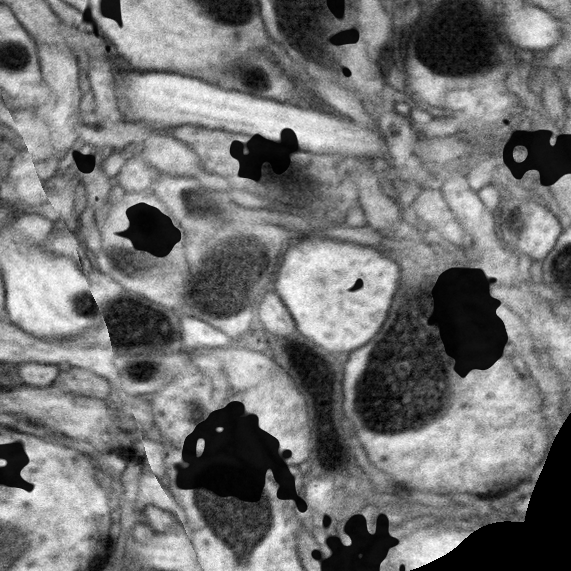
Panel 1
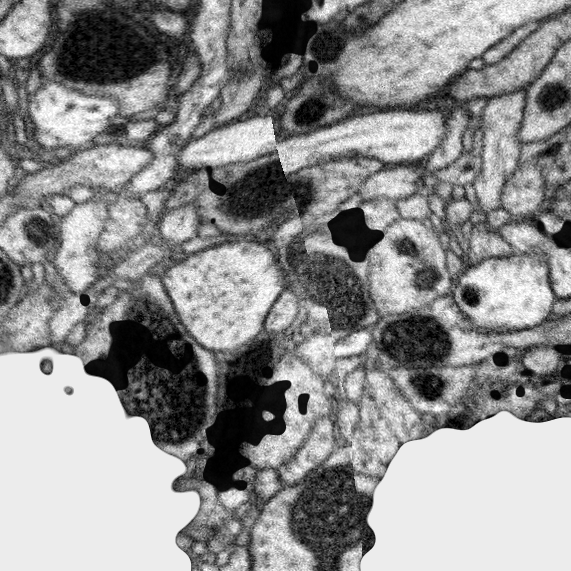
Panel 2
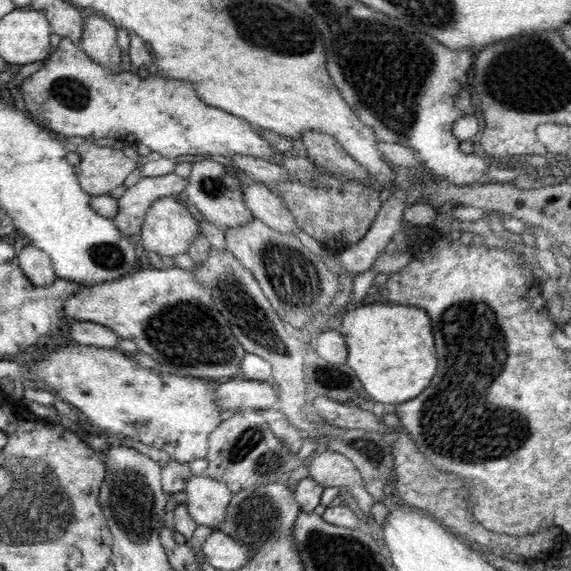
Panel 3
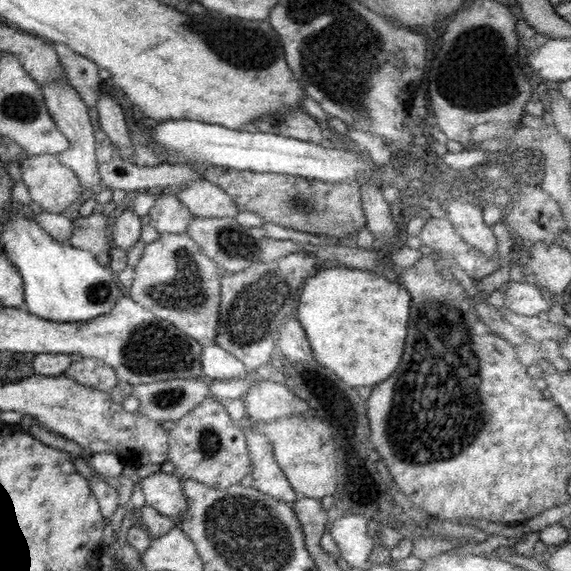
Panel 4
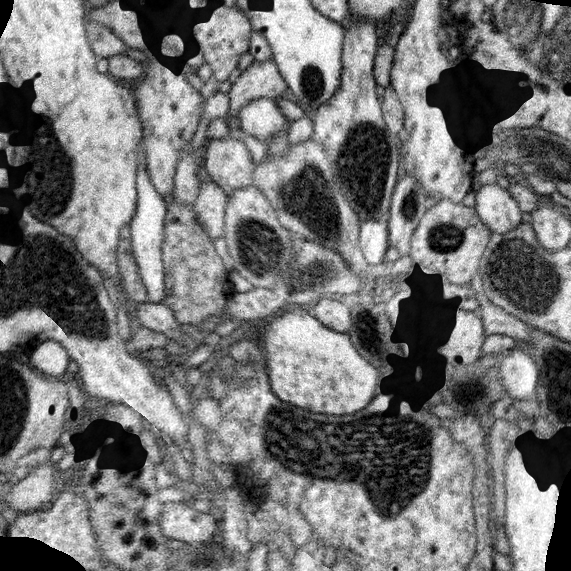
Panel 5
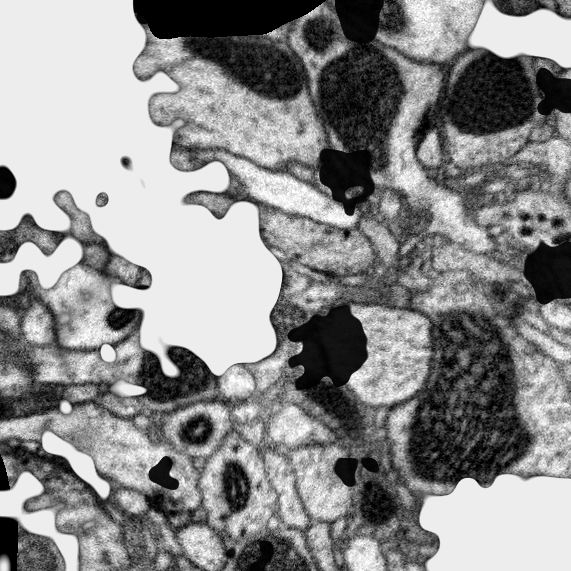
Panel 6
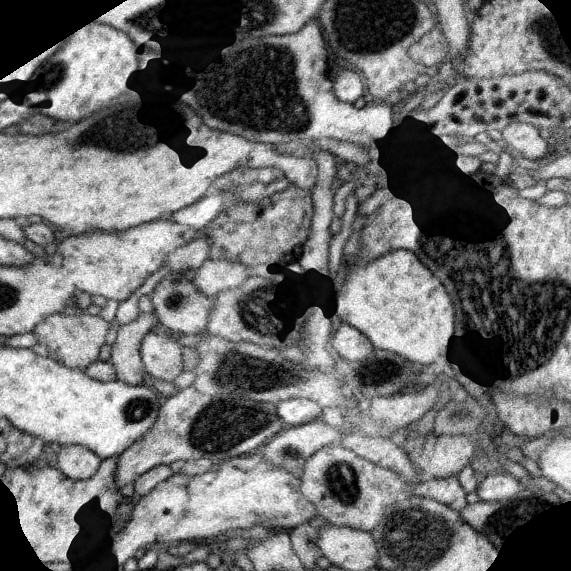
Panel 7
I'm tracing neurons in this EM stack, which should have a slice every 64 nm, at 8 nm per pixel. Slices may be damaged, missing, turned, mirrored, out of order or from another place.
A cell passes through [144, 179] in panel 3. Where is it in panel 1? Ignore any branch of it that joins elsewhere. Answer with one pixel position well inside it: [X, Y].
[57, 195]

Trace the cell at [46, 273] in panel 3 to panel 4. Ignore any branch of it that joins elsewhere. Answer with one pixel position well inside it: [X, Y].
[7, 284]

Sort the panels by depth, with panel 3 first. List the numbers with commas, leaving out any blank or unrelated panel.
3, 7, 5, 6, 4, 1, 2

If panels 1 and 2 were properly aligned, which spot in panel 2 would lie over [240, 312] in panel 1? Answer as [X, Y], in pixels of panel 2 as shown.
[315, 301]

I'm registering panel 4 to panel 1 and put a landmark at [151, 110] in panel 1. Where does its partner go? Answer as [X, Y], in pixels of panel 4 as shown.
[173, 155]

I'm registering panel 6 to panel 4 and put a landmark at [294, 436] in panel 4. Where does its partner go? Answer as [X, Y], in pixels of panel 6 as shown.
[310, 461]

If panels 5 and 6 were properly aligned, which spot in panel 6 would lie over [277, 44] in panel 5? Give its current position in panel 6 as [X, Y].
[94, 277]

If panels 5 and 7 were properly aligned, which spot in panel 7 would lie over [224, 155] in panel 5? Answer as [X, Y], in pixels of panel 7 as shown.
[170, 309]

